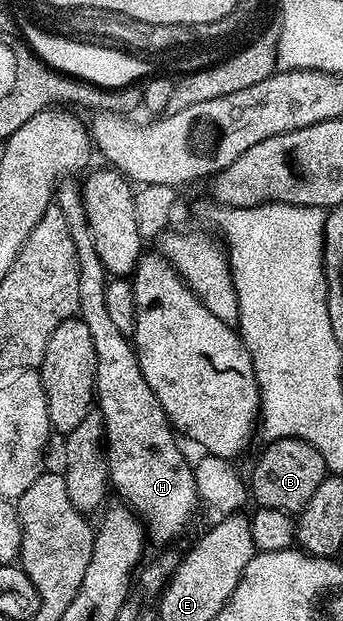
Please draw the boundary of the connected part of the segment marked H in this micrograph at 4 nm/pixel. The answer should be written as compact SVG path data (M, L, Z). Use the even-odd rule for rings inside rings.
M79 216L68 219L67 225L69 226L69 234L73 238L73 246L77 250L77 262L79 263L79 277L77 278L77 294L79 295L79 310L77 313L78 319L85 322L85 326L89 326L89 335L93 337L93 354L95 355L95 400L97 401L97 410L103 416L103 434L105 437L105 447L107 450L107 474L109 477L110 487L113 492L120 496L122 503L126 507L130 508L140 520L143 521L143 526L148 537L151 536L155 540L160 540L161 543L167 544L174 536L179 536L187 528L187 523L191 520L191 515L195 512L195 507L201 504L198 488L195 485L194 472L192 461L187 461L183 457L183 452L179 449L179 444L176 433L173 431L170 420L167 419L165 410L161 406L161 402L157 402L157 398L153 394L153 390L149 386L149 382L145 382L145 374L141 374L141 366L139 365L139 359L135 356L135 350L132 341L129 339L128 333L117 330L117 325L111 321L109 310L105 307L105 290L109 283L109 277L106 268L104 268L101 258L97 254L97 246L93 242L93 234L91 233L91 227L86 217ZM135 452L167 452L163 456L163 460L131 460L135 456Z

